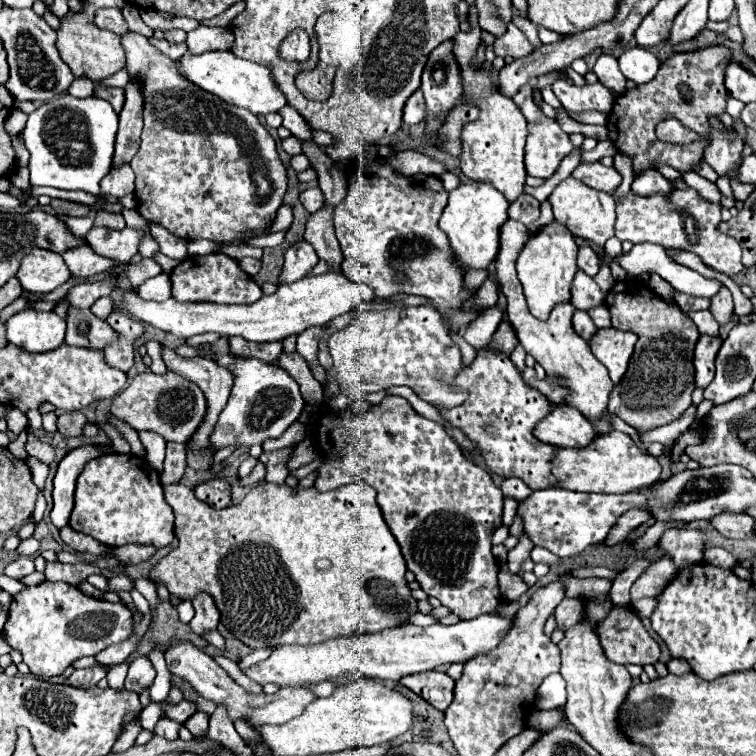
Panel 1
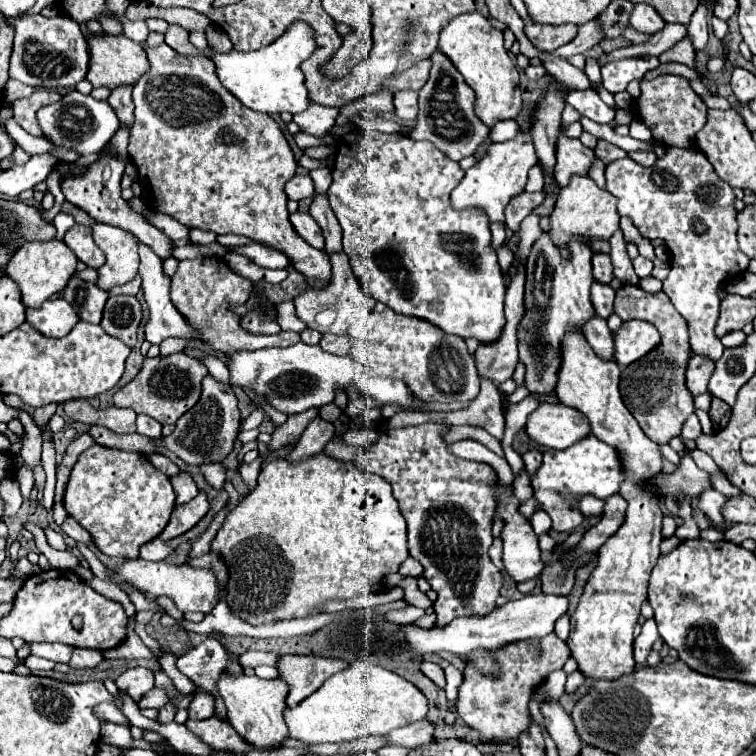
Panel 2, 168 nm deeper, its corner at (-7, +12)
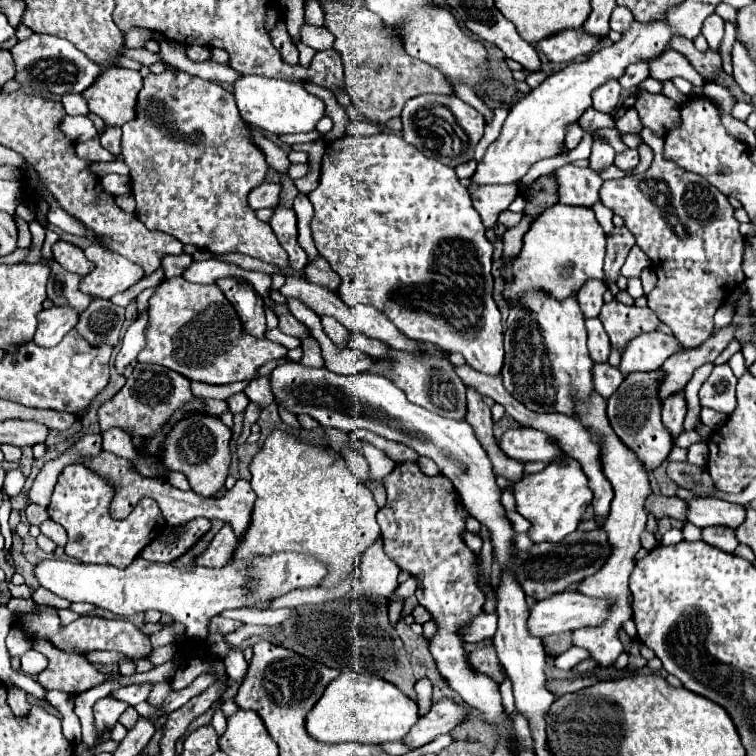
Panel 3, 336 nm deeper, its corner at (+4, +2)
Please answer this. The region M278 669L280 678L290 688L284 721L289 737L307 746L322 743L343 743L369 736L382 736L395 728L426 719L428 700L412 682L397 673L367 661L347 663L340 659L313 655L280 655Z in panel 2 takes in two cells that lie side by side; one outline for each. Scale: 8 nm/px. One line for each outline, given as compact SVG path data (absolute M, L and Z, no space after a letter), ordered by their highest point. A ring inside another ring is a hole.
M280 655L278 669L280 678L290 688L287 706L294 707L313 694L322 684L350 663L340 659L313 655Z
M354 661L328 678L313 694L294 707L287 707L284 721L289 737L307 746L343 743L369 736L382 736L395 728L426 719L428 700L412 682L367 661Z

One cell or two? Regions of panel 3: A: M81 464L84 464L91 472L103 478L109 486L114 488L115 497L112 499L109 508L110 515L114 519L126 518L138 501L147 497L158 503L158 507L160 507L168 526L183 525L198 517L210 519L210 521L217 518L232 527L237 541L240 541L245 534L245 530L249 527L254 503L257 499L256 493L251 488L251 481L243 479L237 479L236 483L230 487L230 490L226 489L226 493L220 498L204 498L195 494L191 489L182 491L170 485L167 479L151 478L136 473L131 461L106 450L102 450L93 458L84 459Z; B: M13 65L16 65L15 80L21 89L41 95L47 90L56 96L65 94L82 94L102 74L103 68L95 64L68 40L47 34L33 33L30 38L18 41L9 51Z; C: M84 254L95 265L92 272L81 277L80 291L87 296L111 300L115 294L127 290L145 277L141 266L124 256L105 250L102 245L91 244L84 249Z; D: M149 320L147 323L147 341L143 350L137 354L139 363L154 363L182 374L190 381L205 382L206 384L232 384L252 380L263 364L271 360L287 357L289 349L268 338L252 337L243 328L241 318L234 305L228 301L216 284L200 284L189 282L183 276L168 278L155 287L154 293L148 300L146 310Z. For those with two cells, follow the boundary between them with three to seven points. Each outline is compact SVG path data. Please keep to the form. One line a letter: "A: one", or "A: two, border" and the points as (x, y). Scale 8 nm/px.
A: one
B: one
C: one
D: one

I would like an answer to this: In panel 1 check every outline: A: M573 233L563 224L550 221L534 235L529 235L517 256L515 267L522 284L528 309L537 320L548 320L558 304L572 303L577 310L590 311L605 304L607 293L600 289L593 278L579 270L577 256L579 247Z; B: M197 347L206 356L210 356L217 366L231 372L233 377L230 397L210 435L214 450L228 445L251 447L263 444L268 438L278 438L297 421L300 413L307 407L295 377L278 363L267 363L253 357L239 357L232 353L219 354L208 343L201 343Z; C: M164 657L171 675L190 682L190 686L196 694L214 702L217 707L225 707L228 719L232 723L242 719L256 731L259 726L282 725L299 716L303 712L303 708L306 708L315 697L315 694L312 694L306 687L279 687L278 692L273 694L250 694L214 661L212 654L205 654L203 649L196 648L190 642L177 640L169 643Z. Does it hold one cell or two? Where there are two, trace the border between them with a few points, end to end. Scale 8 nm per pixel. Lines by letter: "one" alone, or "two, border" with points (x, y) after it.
A: two, border (578, 269), (572, 280), (570, 290), (571, 302)
B: one
C: one

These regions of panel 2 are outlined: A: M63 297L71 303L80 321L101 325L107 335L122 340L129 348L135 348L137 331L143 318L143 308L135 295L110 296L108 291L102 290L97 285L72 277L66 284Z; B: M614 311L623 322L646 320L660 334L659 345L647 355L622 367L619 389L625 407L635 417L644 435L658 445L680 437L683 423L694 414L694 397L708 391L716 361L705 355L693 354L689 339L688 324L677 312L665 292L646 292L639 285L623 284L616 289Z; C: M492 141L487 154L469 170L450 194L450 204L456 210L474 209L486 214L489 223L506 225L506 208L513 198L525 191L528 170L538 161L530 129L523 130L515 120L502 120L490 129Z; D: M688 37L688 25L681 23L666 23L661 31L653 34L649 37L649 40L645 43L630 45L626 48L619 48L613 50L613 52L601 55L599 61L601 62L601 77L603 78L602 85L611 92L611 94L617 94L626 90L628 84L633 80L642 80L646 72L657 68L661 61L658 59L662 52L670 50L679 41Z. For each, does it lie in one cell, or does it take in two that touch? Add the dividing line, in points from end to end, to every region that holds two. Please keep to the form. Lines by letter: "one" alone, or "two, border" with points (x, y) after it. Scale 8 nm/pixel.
A: two, border (110, 296), (105, 302), (102, 317), (99, 321), (100, 324)
B: two, border (691, 357), (686, 368), (685, 383), (687, 389), (694, 396)
C: two, border (522, 130), (506, 140), (492, 143)
D: two, border (657, 57), (655, 55), (645, 57), (629, 56), (601, 64)

